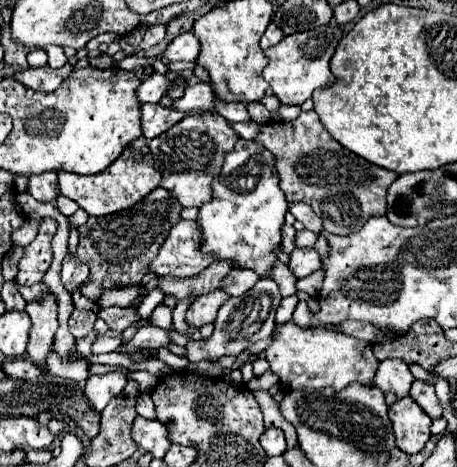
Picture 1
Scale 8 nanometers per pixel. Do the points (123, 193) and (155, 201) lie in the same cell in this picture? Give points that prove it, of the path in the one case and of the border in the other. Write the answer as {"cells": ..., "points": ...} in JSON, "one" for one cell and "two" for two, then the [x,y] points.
{"cells":"two","points":[[90,217],[107,216],[108,214],[131,208],[134,204],[140,202],[142,198],[150,194],[150,192],[153,192],[159,185]]}

